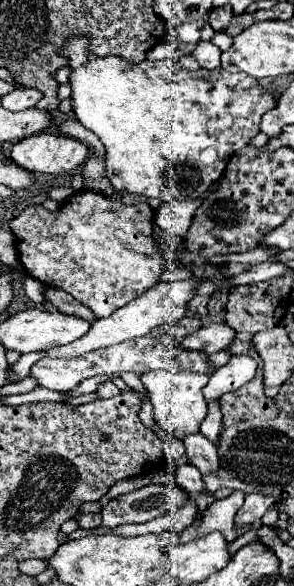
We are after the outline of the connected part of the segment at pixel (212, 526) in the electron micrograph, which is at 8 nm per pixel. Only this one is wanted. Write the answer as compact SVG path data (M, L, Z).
M234 491L232 495L224 497L218 503L212 503L202 517L200 523L200 531L198 535L208 535L210 531L222 531L222 535L226 535L226 539L236 539L238 535L242 535L244 531L234 531L234 515L236 511L242 507L245 494L242 491Z

